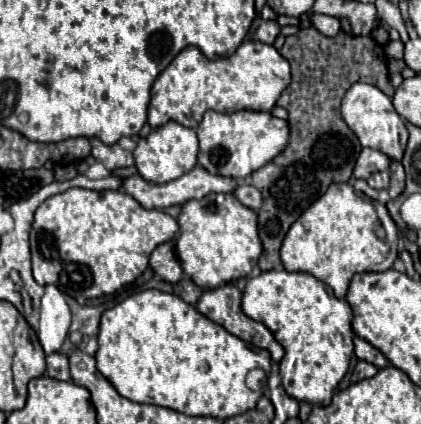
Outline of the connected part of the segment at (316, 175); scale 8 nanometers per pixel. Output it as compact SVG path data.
M301 28L297 34L285 38L285 44L279 52L291 64L291 84L281 92L281 96L277 100L277 106L283 106L289 112L287 122L291 128L291 138L289 138L287 148L277 158L273 158L263 168L255 170L253 174L249 174L243 180L245 184L255 186L263 194L263 206L257 212L259 214L259 236L263 242L263 254L259 258L259 268L263 272L281 268L279 248L281 248L281 242L283 242L287 230L297 220L297 216L301 216L301 212L305 212L305 208L309 208L309 204L313 204L313 200L317 200L317 196L323 196L325 188L329 184L347 182L353 174L353 166L361 152L361 146L359 146L357 136L349 130L349 126L343 122L341 112L339 112L339 106L341 106L341 100L343 100L343 94L347 92L347 88L351 84L363 80L367 84L381 88L387 96L393 96L393 92L395 92L395 88L389 84L389 76L387 76L387 56L385 56L381 44L377 44L369 36L355 36L355 34L347 34L341 30L337 36L327 38L321 32L317 32L315 28Z

